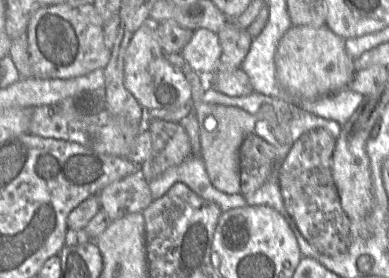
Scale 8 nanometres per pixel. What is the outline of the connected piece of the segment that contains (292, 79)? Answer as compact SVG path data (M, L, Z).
M326 25L318 28L291 27L279 41L274 60L279 84L291 95L301 100L313 100L348 88L355 75L354 59L346 52L345 39L336 35Z

